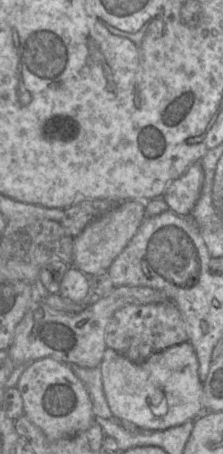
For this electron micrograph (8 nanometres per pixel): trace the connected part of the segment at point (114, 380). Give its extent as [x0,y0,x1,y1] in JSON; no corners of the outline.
[100,342,204,431]

